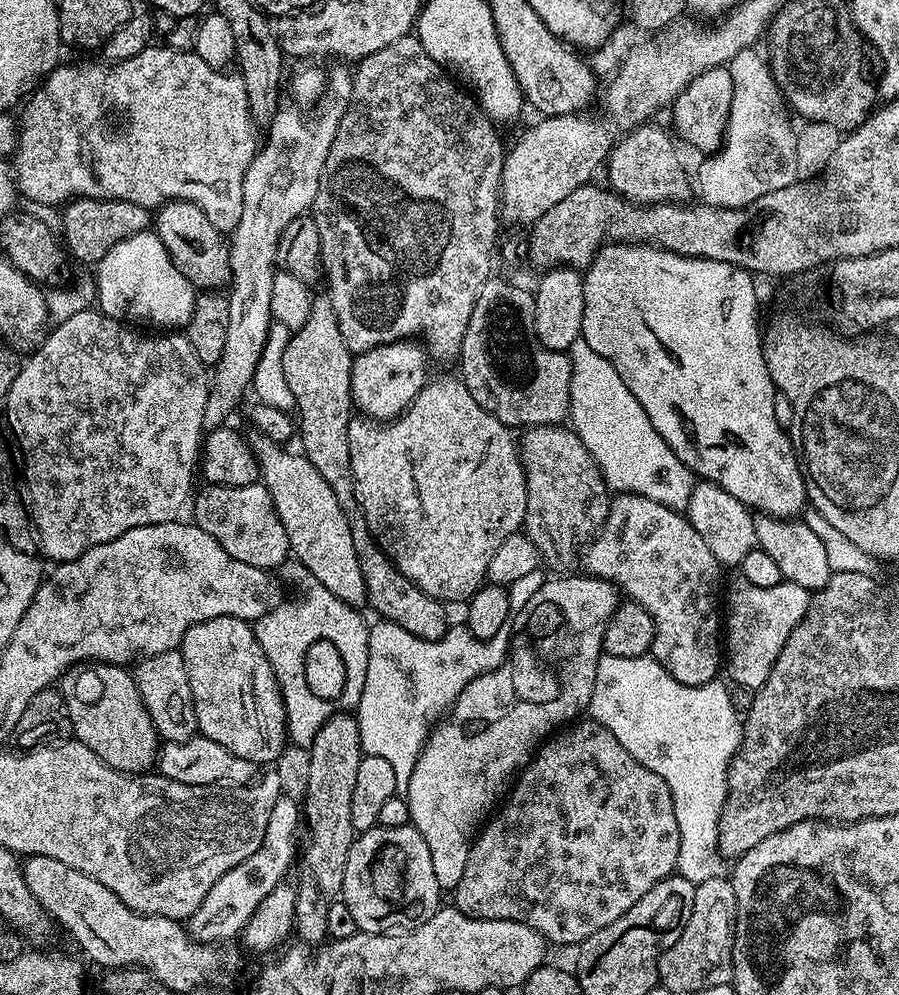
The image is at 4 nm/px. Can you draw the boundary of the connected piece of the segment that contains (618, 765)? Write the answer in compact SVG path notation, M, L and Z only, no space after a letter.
M580 718L540 745L498 811L480 829L470 858L466 858L466 871L454 889L454 906L474 918L522 922L538 930L552 946L579 946L590 934L622 918L642 894L673 875L679 849L670 786L631 756L606 726Z

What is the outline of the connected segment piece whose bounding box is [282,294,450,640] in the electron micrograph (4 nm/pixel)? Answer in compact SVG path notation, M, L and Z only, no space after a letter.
M320 294L313 299L310 306L310 318L306 323L291 333L286 342L286 354L282 354L282 374L286 374L286 382L290 391L294 394L295 415L298 417L298 441L302 452L307 456L310 463L314 464L322 478L330 484L334 495L338 498L338 504L348 516L349 526L352 528L354 546L357 548L357 557L360 559L362 577L365 579L365 594L367 603L377 613L377 617L394 622L402 626L402 630L410 630L418 638L437 640L448 632L450 621L448 612L441 601L435 600L430 594L426 594L410 578L406 578L396 567L381 548L376 544L376 539L370 534L366 526L364 511L360 509L360 503L356 501L354 494L354 482L350 470L350 442L348 441L348 427L354 419L354 405L352 403L352 387L350 386L350 374L352 373L352 362L354 354L346 346L342 338L342 330L338 330L338 318L332 309L332 301L327 295Z

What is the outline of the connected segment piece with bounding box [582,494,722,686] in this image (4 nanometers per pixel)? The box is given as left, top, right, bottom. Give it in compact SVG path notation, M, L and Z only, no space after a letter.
M620 494L609 503L608 517L604 519L604 524L600 527L599 532L592 537L590 543L583 549L582 560L584 556L583 571L590 576L596 576L600 580L608 580L615 584L621 593L624 592L629 601L641 604L646 611L654 618L654 642L652 643L651 655L660 665L665 668L674 678L678 678L678 682L682 682L686 686L702 686L708 684L712 680L717 679L718 673L722 668L722 608L716 605L716 599L722 596L722 580L720 584L720 572L722 566L714 558L714 554L710 554L710 546L706 546L706 542L702 542L702 534L698 534L698 530L694 530L694 526L689 522L687 515L681 514L667 508L662 502L656 502L646 496L634 496L631 494Z

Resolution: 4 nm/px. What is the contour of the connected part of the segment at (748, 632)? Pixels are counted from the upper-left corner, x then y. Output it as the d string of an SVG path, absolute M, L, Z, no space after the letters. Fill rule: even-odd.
M737 575L735 579L726 584L726 672L728 668L732 684L755 690L770 678L770 670L774 670L786 638L790 638L794 626L808 613L810 592L787 582L778 586L754 586L744 576Z

